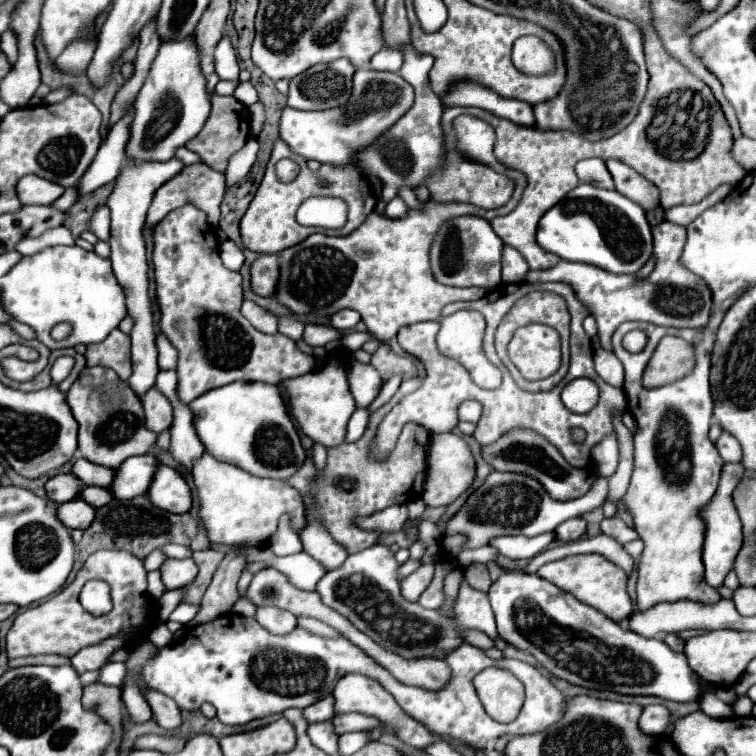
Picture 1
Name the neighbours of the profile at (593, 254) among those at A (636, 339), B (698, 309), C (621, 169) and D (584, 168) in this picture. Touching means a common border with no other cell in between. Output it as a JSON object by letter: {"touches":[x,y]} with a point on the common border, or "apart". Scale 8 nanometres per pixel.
{"A":"apart","B":{"touches":[597,267]},"C":{"touches":[630,199]},"D":{"touches":[595,185]}}

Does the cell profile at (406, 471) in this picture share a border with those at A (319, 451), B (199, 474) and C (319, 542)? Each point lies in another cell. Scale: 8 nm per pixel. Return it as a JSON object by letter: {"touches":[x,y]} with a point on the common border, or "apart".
{"A":{"touches":[325,462]},"B":{"touches":[301,498]},"C":{"touches":[329,534]}}

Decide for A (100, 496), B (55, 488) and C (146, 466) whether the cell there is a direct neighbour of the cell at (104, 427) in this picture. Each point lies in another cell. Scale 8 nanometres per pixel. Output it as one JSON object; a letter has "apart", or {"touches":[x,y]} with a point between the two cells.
{"A":"apart","B":"apart","C":{"touches":[123,462]}}

